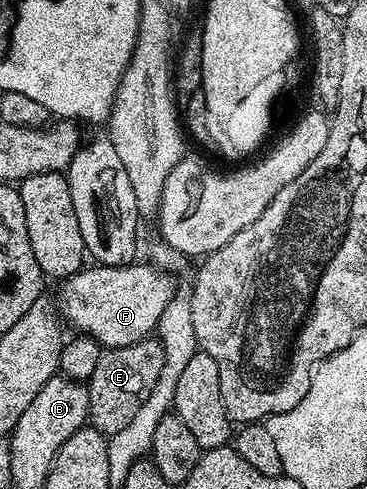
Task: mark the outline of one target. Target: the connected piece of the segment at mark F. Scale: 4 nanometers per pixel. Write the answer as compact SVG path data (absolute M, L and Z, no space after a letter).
M132 262L121 266L85 266L77 274L68 276L62 281L57 299L57 311L68 325L75 327L76 333L92 336L96 342L102 344L104 349L133 346L137 342L148 339L158 329L159 319L169 306L171 297L176 295L177 288L171 285L172 277L168 273L152 266L150 263L139 264Z

